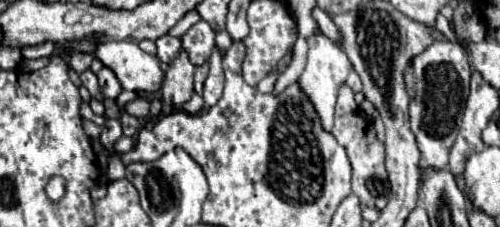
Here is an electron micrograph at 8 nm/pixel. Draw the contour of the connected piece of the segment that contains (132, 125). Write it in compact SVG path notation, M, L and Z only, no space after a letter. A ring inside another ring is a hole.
M122 112L120 122L122 122L122 128L124 128L124 134L126 136L136 136L136 132L140 130L140 122L138 122L136 116L130 116L130 114Z

